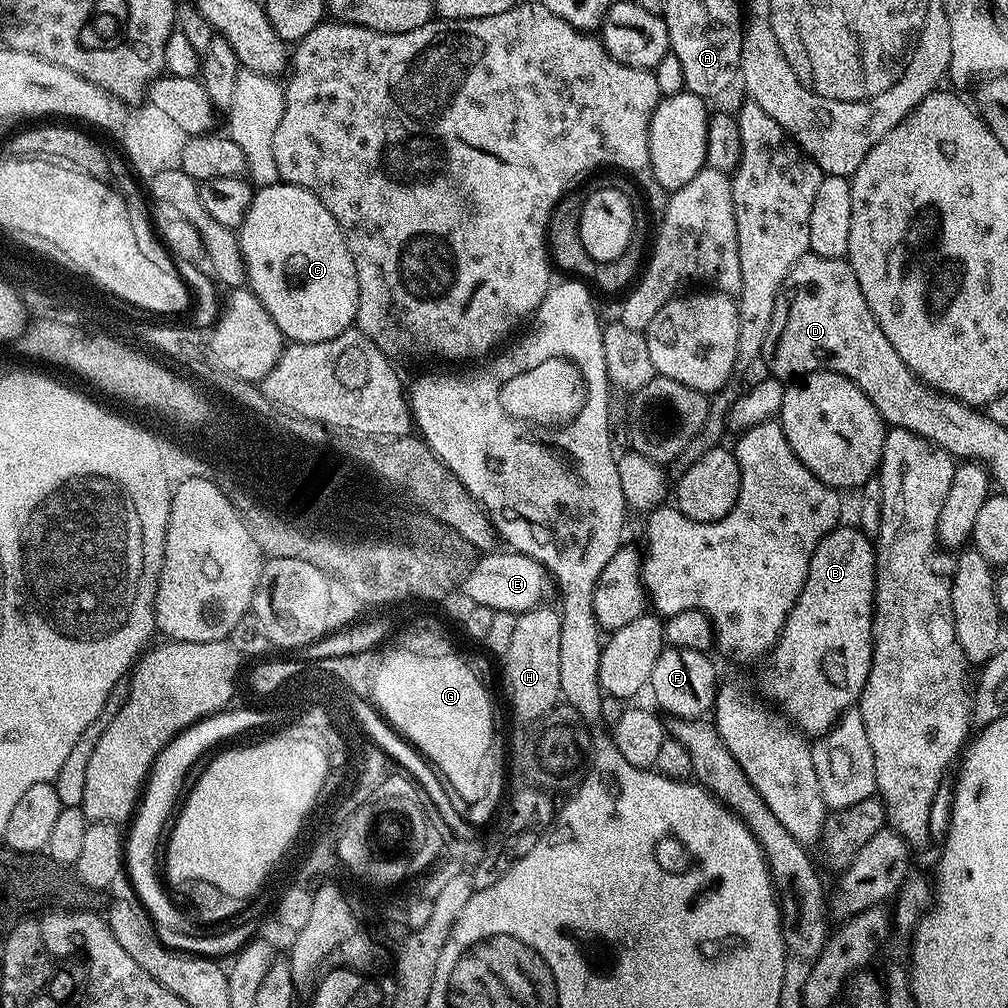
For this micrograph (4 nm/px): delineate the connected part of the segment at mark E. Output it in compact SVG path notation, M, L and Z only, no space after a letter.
M503 550L492 552L473 563L471 570L465 574L458 585L466 599L472 600L473 605L481 604L495 612L512 612L519 614L529 612L531 608L541 607L544 600L554 592L552 575L537 560L523 556L520 552Z

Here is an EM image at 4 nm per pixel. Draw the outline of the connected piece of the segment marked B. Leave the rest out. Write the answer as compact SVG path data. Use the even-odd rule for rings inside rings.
M837 526L833 528L828 535L821 538L819 546L814 550L814 554L810 558L806 582L802 586L802 594L795 606L790 610L790 614L784 623L784 628L776 640L776 645L772 647L771 652L768 653L766 659L763 661L763 664L765 663L764 669L760 672L761 693L759 692L759 695L765 701L773 700L773 702L768 702L775 705L789 721L794 722L796 727L808 738L819 738L823 736L825 732L832 729L832 725L840 719L843 713L849 711L859 701L862 690L868 681L870 666L872 665L872 613L876 602L876 549L873 541L865 532L861 532L859 527L844 527Z

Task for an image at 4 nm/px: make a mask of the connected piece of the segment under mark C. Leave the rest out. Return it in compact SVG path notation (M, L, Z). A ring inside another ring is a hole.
M283 182L256 188L238 235L247 287L251 288L258 302L262 302L266 314L270 314L285 341L298 344L326 342L355 325L360 295L354 258L338 222L334 222L330 210L318 202L313 192Z

